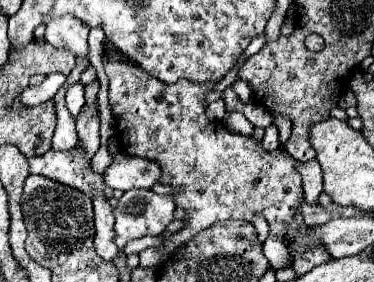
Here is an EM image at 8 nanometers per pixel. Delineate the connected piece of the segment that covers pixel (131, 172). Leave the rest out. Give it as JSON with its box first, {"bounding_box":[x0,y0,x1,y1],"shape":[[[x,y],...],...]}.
{"bounding_box":[104,152,162,190],"shape":[[[118,152],[114,162],[108,166],[104,174],[104,182],[110,188],[118,190],[132,190],[132,188],[152,188],[162,178],[162,168],[146,158],[126,156]]]}

